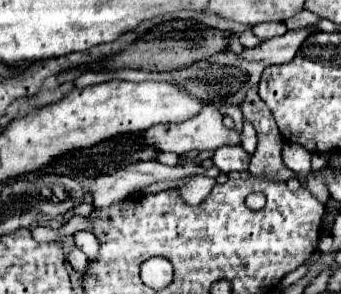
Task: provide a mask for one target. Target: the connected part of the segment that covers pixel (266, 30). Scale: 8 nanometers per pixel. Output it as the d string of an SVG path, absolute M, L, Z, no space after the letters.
M257 23L257 25L253 25L253 29L251 29L261 41L265 41L265 39L273 39L273 37L279 37L279 35L285 35L287 33L287 27L285 27L285 23Z

